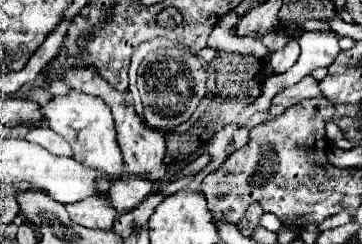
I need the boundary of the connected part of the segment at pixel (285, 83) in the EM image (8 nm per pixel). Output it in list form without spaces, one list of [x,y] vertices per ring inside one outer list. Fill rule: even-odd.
[[[305,32],[299,38],[299,46],[301,46],[301,56],[295,62],[293,68],[289,68],[285,74],[275,74],[269,76],[263,84],[261,96],[255,100],[253,106],[247,106],[233,124],[241,124],[245,122],[253,112],[259,110],[267,110],[271,106],[271,98],[275,94],[279,94],[281,90],[297,84],[299,80],[303,80],[307,74],[311,74],[317,68],[327,68],[331,66],[331,62],[335,62],[337,54],[339,54],[339,44],[337,44],[337,34],[335,32]]]

